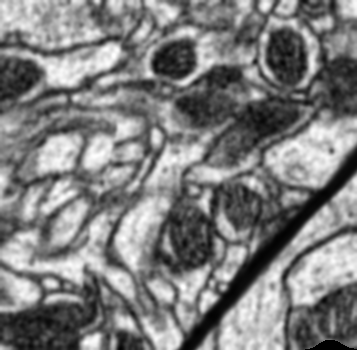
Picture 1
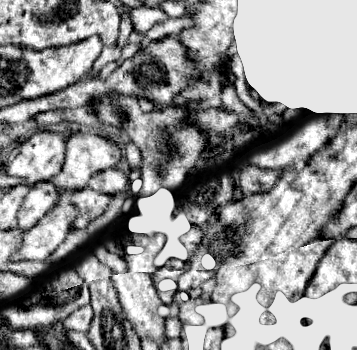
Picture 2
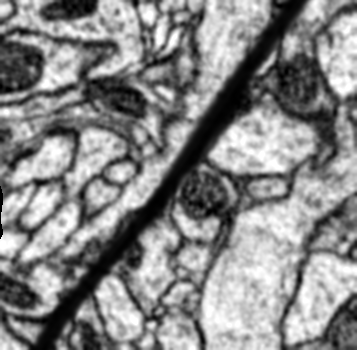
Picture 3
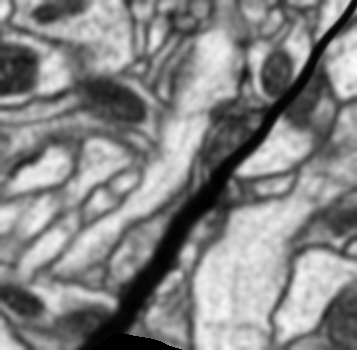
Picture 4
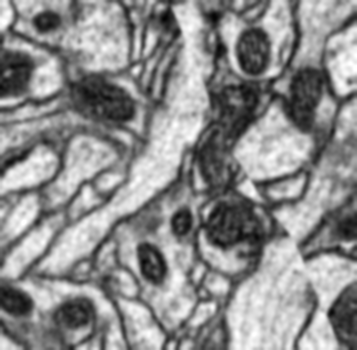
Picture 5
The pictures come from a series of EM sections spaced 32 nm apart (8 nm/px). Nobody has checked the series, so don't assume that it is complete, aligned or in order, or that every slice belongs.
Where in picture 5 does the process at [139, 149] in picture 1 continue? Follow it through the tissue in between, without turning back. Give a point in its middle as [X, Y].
[106, 185]

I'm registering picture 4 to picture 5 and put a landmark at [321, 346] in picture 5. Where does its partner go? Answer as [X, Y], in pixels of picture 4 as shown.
[299, 322]

